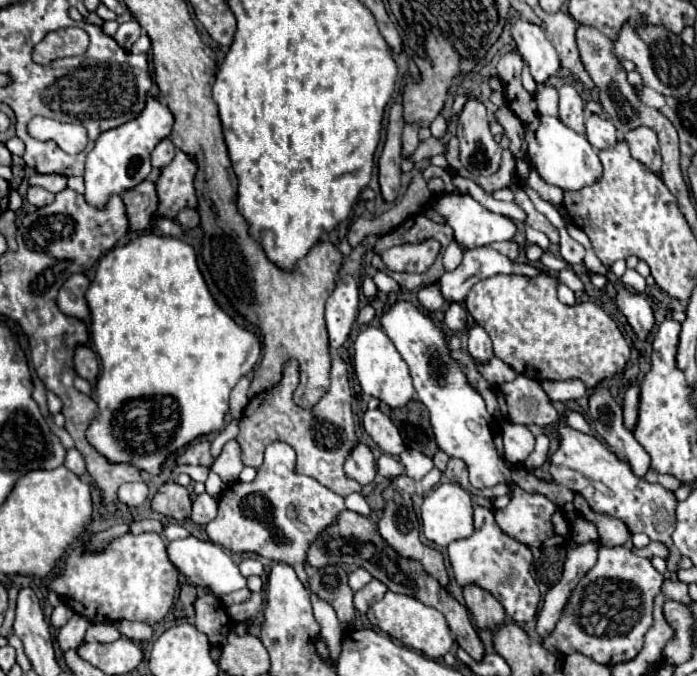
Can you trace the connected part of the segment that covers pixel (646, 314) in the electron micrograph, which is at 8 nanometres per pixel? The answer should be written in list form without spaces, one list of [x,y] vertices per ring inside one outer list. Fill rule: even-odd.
[[[619,287],[617,289],[617,305],[619,309],[623,311],[623,315],[627,317],[629,325],[633,327],[633,331],[645,339],[649,335],[649,331],[653,329],[655,325],[655,319],[653,319],[653,309],[649,305],[649,301],[645,299],[645,295],[641,293],[635,293],[635,291],[629,291],[627,287]]]

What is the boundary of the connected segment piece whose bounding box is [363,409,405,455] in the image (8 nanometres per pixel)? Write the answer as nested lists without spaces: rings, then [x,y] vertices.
[[[373,409],[373,411],[365,413],[363,427],[371,435],[371,439],[381,447],[383,453],[387,453],[387,455],[399,455],[405,449],[403,439],[399,435],[397,427],[379,409]]]

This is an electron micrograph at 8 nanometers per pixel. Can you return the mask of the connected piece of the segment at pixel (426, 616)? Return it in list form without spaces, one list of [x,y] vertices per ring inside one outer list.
[[[387,591],[381,601],[373,603],[369,607],[367,617],[369,617],[369,621],[375,627],[379,627],[389,637],[401,641],[407,647],[413,647],[417,651],[423,651],[425,655],[429,655],[433,659],[441,659],[443,655],[447,655],[449,649],[451,649],[451,645],[455,643],[453,641],[453,635],[451,635],[451,631],[447,627],[445,617],[437,609],[427,607],[427,605],[419,603],[417,599],[407,597],[407,595],[399,595],[399,593]]]

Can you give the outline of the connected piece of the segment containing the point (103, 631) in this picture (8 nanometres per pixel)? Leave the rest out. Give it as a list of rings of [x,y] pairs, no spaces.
[[[91,625],[85,633],[85,639],[83,643],[91,643],[91,641],[97,641],[97,643],[113,643],[121,637],[121,633],[117,631],[115,625]]]

